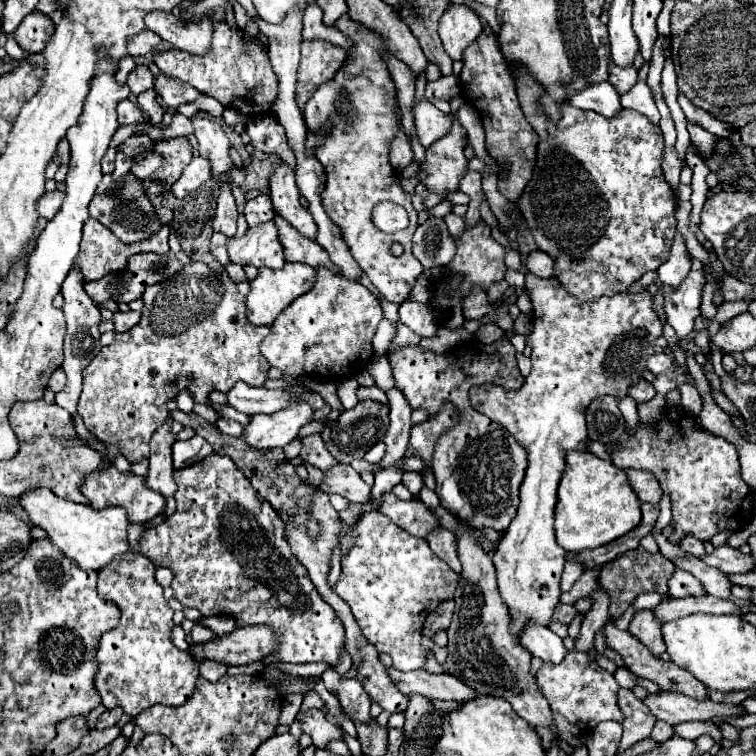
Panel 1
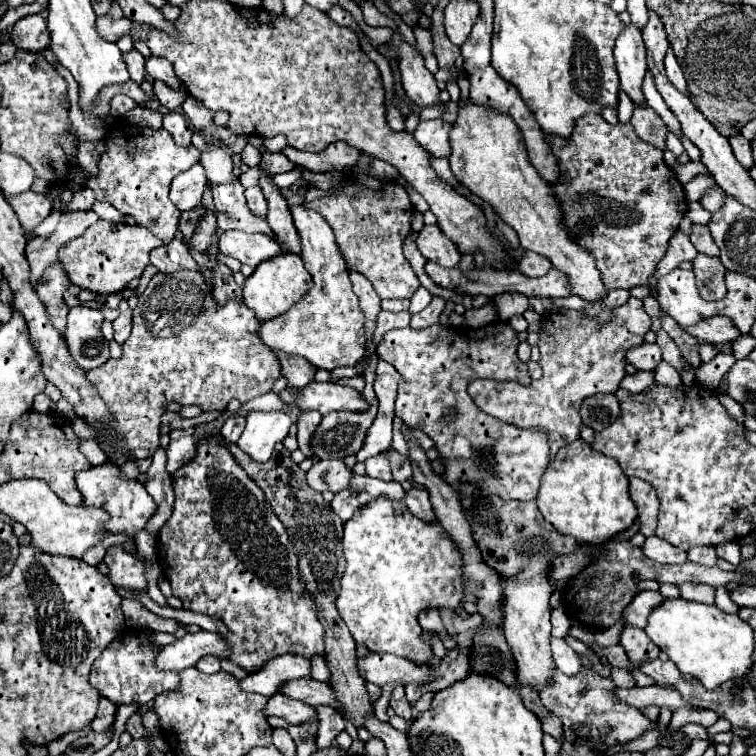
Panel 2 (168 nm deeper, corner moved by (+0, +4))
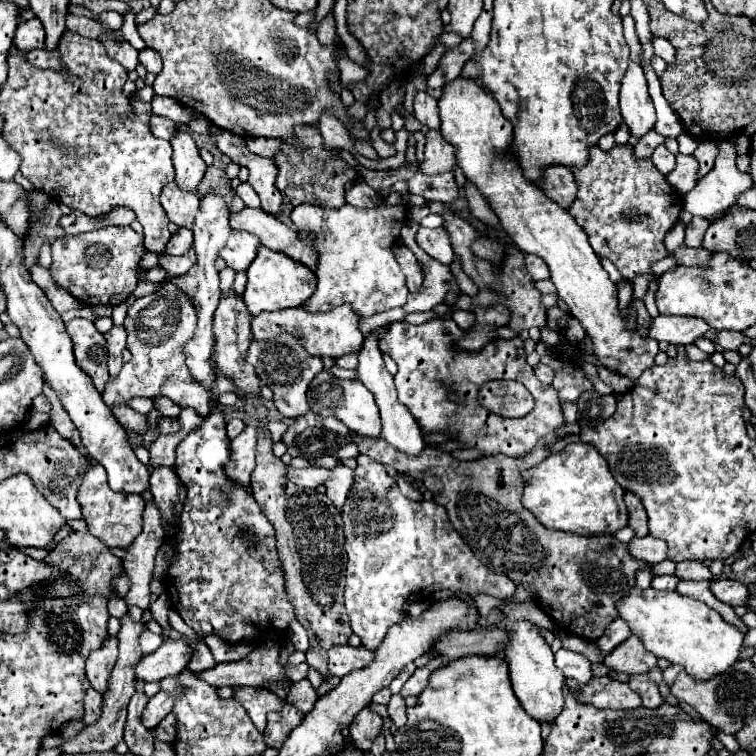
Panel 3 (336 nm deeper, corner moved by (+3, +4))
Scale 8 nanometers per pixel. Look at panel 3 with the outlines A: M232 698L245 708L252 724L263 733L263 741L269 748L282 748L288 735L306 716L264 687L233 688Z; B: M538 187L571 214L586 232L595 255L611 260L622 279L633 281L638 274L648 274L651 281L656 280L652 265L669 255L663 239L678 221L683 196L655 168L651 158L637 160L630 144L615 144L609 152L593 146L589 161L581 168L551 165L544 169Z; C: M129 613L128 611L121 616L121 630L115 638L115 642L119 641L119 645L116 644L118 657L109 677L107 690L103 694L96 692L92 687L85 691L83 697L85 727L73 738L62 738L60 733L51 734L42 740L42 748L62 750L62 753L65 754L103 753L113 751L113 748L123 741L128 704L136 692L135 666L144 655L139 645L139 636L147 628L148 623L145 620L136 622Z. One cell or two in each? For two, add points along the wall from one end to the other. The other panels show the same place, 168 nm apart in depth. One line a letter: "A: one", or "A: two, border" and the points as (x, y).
A: two, border (284, 701), (278, 710), (271, 710), (266, 715), (263, 732)
B: two, border (572, 169), (571, 173), (577, 190), (568, 210)
C: two, border (102, 694), (100, 715), (93, 723), (86, 725)

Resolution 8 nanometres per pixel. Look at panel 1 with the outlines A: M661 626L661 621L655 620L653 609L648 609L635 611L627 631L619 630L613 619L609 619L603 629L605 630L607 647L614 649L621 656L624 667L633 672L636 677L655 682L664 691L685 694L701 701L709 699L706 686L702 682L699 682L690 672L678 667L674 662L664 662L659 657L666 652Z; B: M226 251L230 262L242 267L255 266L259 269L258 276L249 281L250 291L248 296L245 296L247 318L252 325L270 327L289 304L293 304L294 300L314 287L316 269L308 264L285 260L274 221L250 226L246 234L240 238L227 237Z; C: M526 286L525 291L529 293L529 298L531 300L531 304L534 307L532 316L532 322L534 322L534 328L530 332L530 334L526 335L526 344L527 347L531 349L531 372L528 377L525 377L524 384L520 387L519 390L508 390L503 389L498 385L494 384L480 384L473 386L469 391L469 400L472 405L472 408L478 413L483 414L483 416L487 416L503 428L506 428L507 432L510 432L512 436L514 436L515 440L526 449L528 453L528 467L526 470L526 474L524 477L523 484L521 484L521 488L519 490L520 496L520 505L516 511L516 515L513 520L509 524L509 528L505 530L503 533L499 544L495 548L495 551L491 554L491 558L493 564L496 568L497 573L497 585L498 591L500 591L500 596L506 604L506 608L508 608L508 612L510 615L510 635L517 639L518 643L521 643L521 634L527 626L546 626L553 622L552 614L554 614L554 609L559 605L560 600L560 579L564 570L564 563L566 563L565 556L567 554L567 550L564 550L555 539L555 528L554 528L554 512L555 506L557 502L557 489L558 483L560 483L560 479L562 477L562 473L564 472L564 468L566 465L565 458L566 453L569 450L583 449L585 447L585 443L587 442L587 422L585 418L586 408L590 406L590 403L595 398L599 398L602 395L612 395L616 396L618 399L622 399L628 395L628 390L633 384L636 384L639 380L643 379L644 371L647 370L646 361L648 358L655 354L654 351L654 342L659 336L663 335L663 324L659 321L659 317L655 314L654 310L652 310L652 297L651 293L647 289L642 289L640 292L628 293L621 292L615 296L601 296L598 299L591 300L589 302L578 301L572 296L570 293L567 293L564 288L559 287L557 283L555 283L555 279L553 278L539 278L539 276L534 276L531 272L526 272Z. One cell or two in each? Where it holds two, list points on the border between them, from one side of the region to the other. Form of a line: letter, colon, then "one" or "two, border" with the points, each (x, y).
A: two, border (626, 631), (642, 643), (658, 657)
B: two, border (286, 260), (279, 268), (262, 266), (259, 269)
C: one

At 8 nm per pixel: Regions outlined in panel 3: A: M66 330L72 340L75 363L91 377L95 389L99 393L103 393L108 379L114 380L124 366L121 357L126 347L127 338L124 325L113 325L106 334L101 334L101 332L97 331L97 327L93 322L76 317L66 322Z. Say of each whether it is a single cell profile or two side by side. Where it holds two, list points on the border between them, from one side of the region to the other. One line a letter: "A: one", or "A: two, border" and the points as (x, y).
A: two, border (104, 334), (107, 353), (107, 375), (109, 377)

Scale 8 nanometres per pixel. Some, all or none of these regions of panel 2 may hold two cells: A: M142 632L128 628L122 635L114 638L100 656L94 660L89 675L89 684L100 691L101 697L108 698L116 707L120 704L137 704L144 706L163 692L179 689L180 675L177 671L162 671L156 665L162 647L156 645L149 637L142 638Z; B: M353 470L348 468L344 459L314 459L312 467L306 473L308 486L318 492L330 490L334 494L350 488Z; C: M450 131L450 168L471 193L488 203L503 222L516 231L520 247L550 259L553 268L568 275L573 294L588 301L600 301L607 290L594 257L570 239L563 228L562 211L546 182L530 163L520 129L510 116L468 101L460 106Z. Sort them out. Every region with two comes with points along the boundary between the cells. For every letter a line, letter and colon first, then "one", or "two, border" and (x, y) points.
A: one
B: one
C: one

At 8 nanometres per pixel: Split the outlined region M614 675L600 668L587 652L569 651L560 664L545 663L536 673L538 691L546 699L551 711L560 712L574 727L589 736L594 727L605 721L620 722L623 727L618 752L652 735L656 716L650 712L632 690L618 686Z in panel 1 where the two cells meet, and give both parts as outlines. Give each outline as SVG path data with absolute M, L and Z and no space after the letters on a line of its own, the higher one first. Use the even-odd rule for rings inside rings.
M569 651L560 664L545 663L536 673L538 691L546 699L551 711L560 712L574 727L589 736L594 727L605 721L622 723L624 714L618 706L620 686L614 675L600 668L587 652Z
M621 687L617 697L618 706L624 714L624 720L621 723L623 736L617 750L621 753L633 744L650 737L657 719L631 689Z

